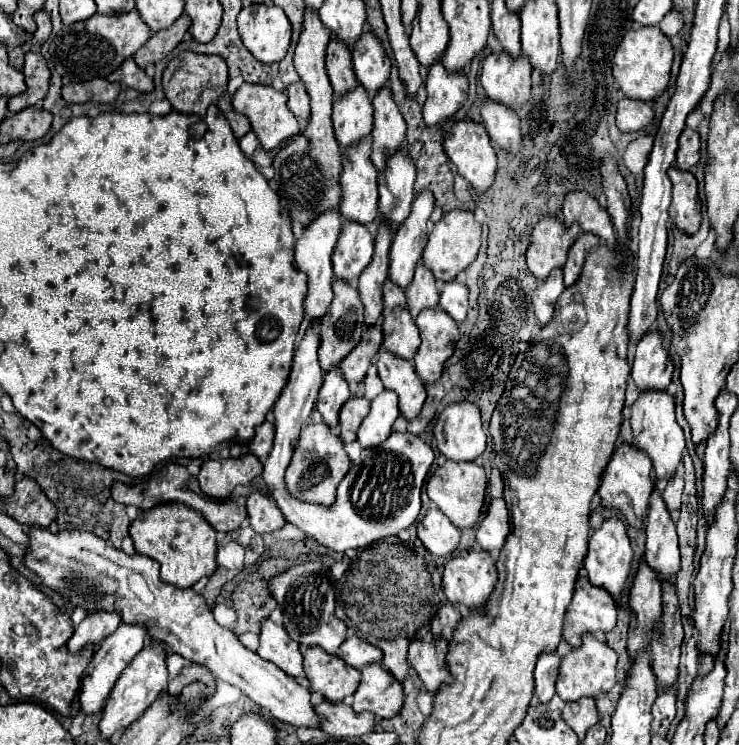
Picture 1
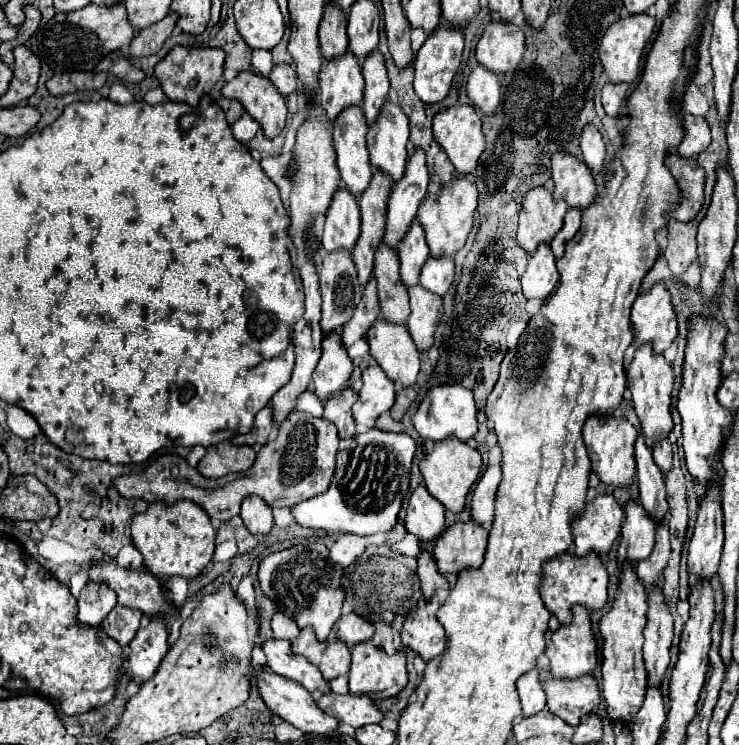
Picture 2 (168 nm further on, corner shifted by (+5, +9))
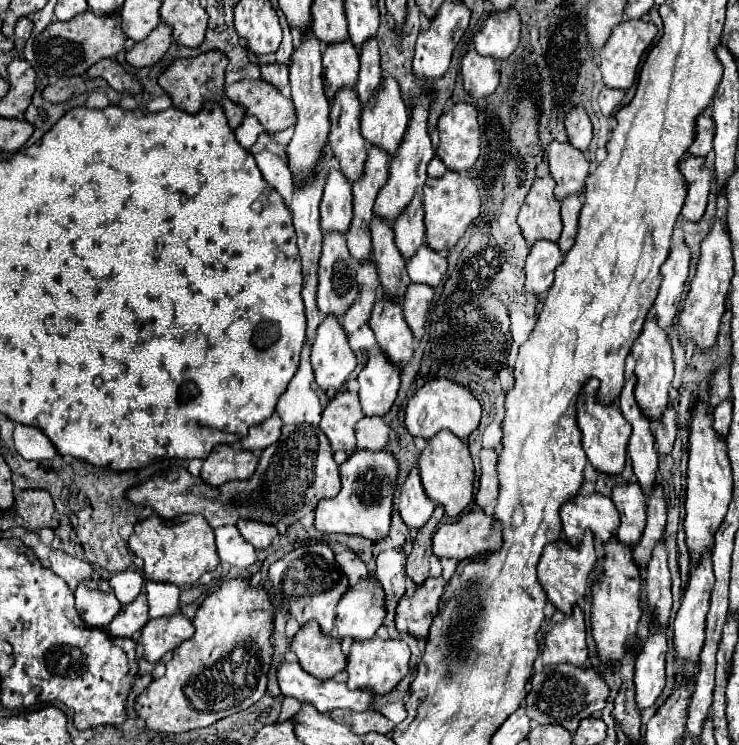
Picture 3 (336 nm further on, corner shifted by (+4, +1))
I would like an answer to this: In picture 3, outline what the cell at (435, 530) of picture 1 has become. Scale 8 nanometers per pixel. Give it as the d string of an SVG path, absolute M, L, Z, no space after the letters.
M413 468L407 482L401 486L401 494L399 494L399 512L403 522L413 528L419 530L427 524L427 520L433 514L433 502L427 498L421 478L417 474L417 470Z

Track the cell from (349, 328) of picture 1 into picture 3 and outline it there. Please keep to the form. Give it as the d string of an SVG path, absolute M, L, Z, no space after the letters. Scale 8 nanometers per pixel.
M329 232L323 236L323 254L319 262L319 290L317 290L317 306L323 316L337 316L341 318L347 308L353 304L353 300L359 296L359 284L355 280L359 264L349 256L347 240L343 234Z

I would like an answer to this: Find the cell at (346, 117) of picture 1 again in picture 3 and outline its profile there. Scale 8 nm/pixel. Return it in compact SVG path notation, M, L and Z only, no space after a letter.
M349 42L331 44L323 50L325 96L333 100L337 90L355 88L359 76L359 54Z

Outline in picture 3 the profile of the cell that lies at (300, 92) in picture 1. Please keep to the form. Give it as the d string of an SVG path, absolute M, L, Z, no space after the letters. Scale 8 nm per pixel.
M265 64L265 66L261 66L261 78L265 82L273 84L279 90L289 84L287 82L287 72L289 72L289 68L285 64Z

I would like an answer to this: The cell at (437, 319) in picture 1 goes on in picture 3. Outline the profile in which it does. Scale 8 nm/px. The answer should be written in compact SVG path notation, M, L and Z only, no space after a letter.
M409 284L403 296L403 316L417 340L421 340L425 334L431 300L433 300L433 288L425 284Z

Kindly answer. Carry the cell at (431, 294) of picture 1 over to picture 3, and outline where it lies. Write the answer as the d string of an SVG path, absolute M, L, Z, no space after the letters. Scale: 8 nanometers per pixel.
M417 192L405 212L393 222L395 230L395 244L405 260L425 244L425 228L423 228L423 208L421 208L421 194Z

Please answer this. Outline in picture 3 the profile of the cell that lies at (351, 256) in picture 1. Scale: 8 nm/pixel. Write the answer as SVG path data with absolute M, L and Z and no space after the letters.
M339 170L327 174L327 184L321 200L321 230L347 232L353 220L353 194L351 184Z

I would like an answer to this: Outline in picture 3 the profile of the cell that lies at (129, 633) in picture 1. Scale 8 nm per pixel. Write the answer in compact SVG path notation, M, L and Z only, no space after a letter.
M139 594L135 602L131 602L129 606L123 606L121 612L111 620L109 624L109 634L113 638L131 638L135 632L139 632L149 616L149 606L147 606L147 596L145 594Z

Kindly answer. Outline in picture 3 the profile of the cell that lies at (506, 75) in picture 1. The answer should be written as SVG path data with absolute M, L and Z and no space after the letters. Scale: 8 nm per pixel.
M515 8L505 12L493 12L485 26L475 34L473 44L477 54L491 56L495 60L507 60L519 46L521 22Z

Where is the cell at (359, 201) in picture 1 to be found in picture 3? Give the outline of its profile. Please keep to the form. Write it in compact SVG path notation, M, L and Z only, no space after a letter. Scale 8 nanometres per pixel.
M353 88L337 92L331 108L329 148L341 164L343 176L353 184L363 176L367 160L367 142L361 136L361 102Z

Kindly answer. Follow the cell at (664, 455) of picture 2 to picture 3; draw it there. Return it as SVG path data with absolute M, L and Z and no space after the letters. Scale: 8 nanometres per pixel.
M667 408L665 416L661 418L661 422L655 428L655 444L657 444L659 454L663 454L663 456L671 454L675 434L677 434L677 414L673 408Z

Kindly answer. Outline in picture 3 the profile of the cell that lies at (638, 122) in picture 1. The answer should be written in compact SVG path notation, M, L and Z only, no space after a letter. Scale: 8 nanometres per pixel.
M603 88L603 90L599 92L599 108L601 108L603 116L611 116L611 114L621 106L623 96L625 96L625 92L623 92L623 90Z

